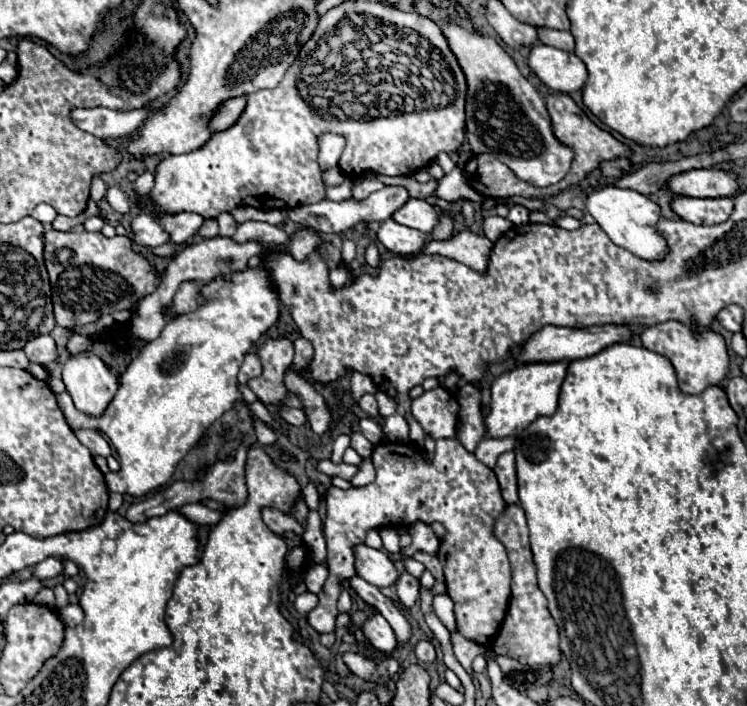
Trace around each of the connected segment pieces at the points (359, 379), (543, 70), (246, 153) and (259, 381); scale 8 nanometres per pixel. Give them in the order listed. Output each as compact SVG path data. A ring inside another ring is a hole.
M353 373L351 375L351 391L353 391L353 399L355 401L359 401L359 397L363 395L363 393L375 393L377 391L377 387L375 387L375 383L369 379L369 377L365 377L363 373Z
M535 43L529 51L531 71L553 91L571 93L585 85L587 69L583 61L569 51Z
M345 1L343 5L327 11L313 37L303 45L299 57L295 63L287 69L283 81L275 89L263 89L257 93L251 93L247 97L247 107L239 115L239 119L225 131L217 131L211 135L211 139L199 147L199 151L183 153L183 155L169 155L165 157L157 167L155 167L155 185L153 189L135 205L139 209L145 209L147 213L159 217L159 215L177 215L177 213L197 213L203 219L213 219L225 211L233 211L235 207L255 207L255 209L293 209L297 205L309 205L309 203L319 203L325 199L325 183L319 175L319 165L317 165L317 151L319 151L319 135L323 131L331 131L337 135L345 137L345 149L341 153L339 167L345 175L363 175L363 173L379 173L379 175L413 175L417 169L423 169L429 161L435 159L439 151L453 153L459 151L465 139L465 95L467 95L467 85L465 85L465 75L451 53L441 29L437 23L433 23L427 17L421 17L417 13L403 13L395 7L381 5L381 3L369 3L361 1ZM351 11L357 11L361 15L371 15L383 23L395 25L397 31L403 31L409 37L415 37L417 41L429 41L429 63L439 59L439 71L421 71L421 69L431 69L429 63L423 65L427 59L421 57L413 61L413 67L417 69L411 75L411 81L395 81L395 93L333 93L327 87L323 87L317 77L303 77L303 63L307 57L317 49L319 41L331 33L337 23L347 17Z
M271 337L257 351L263 373L247 381L247 387L257 395L263 405L285 403L287 389L283 385L283 373L293 361L293 343L287 337Z

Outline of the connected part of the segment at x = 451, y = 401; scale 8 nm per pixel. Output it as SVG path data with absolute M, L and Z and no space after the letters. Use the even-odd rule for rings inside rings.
M443 387L425 391L421 397L413 399L413 417L421 423L423 431L433 439L453 439L457 431L459 403Z

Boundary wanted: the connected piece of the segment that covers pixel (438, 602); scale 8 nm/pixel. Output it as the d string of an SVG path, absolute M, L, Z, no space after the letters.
M437 595L433 599L433 605L437 607L437 617L441 619L441 623L445 623L445 627L449 631L455 631L455 615L453 615L453 601L449 599L449 595Z

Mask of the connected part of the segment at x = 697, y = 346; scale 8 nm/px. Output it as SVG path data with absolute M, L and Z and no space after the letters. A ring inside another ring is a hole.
M665 321L653 327L647 327L645 331L641 331L639 335L641 343L645 349L659 353L663 357L667 357L677 373L677 381L679 381L679 389L687 395L699 395L703 393L707 387L713 385L721 385L727 367L729 367L729 357L727 357L727 347L721 335L713 333L713 331L705 331L699 337L695 337L695 333L691 331L691 327L687 327L685 323L679 321Z

